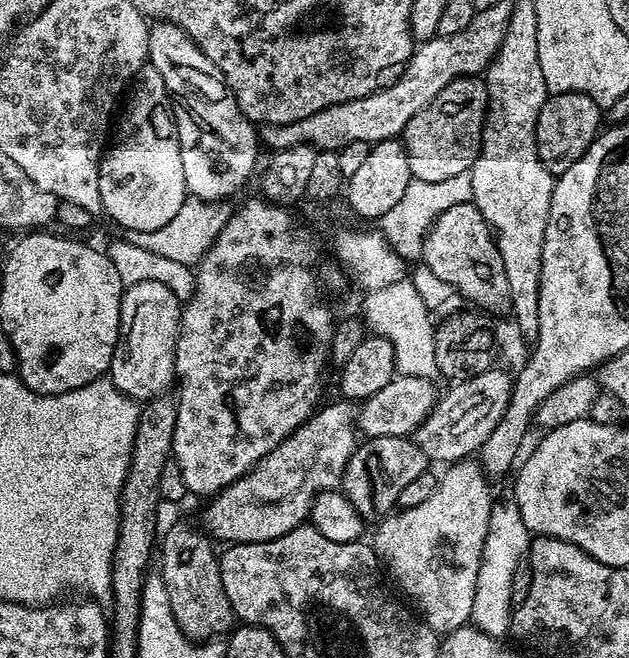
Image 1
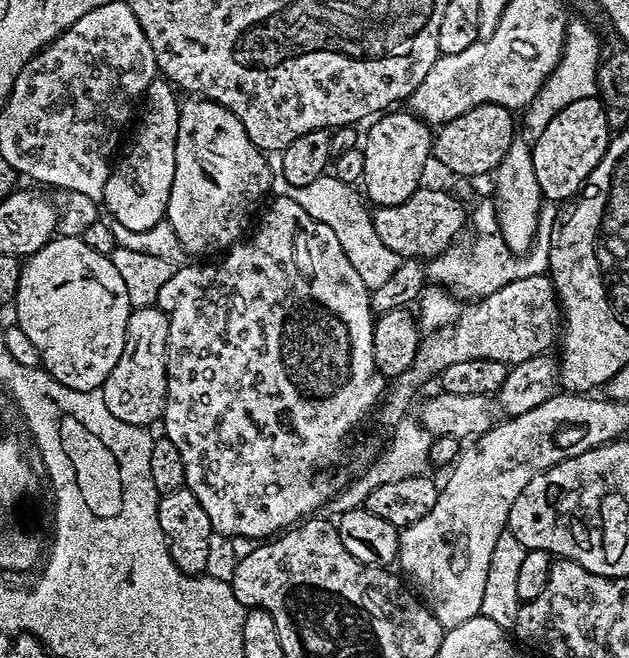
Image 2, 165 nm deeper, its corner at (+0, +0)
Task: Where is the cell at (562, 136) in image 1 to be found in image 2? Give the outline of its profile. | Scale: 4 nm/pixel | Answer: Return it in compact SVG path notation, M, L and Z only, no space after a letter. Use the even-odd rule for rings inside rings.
M596 96L580 98L558 110L547 123L546 130L532 144L534 174L538 178L541 197L545 201L568 202L579 196L594 166L602 162L602 154L606 154L609 139L607 111L602 100Z

